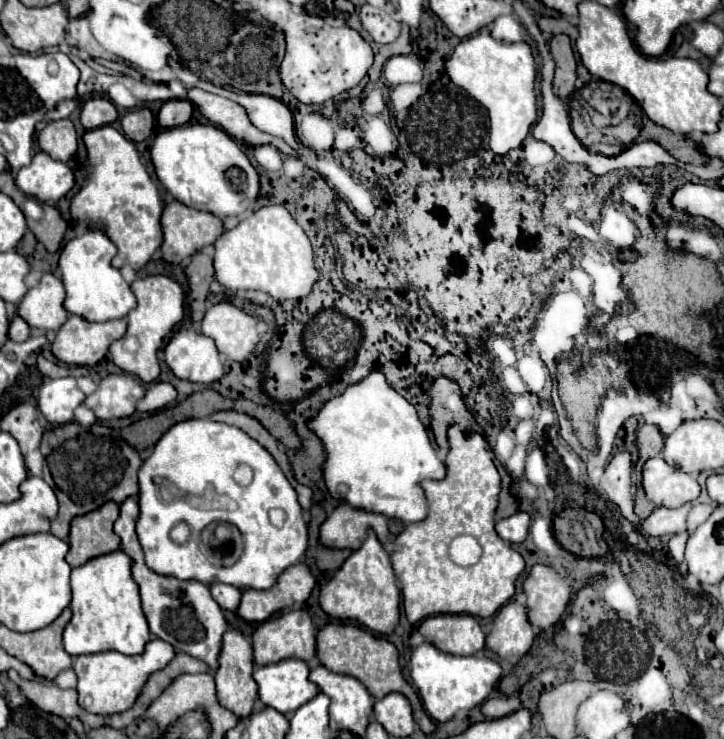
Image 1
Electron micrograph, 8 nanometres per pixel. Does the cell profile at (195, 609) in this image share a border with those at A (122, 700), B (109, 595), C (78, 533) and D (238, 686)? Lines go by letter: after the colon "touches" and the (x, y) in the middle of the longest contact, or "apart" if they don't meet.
A: touches (166, 642)
B: touches (138, 590)
C: touches (114, 529)
D: touches (220, 650)

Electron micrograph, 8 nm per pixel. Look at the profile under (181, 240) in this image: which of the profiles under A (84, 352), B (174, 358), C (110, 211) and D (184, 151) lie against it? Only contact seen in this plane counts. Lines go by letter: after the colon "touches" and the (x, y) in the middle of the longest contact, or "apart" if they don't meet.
A: apart
B: apart
C: touches (161, 226)
D: touches (197, 209)

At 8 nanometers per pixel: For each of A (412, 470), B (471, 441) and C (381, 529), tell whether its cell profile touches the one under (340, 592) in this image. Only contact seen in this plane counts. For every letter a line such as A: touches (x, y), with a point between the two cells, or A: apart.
A: apart
B: touches (396, 577)
C: touches (366, 538)

